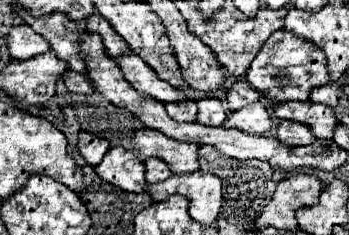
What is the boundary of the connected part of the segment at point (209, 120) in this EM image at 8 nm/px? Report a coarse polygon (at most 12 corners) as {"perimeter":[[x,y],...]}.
{"perimeter":[[219,99],[197,101],[197,121],[223,125],[227,113]]}

